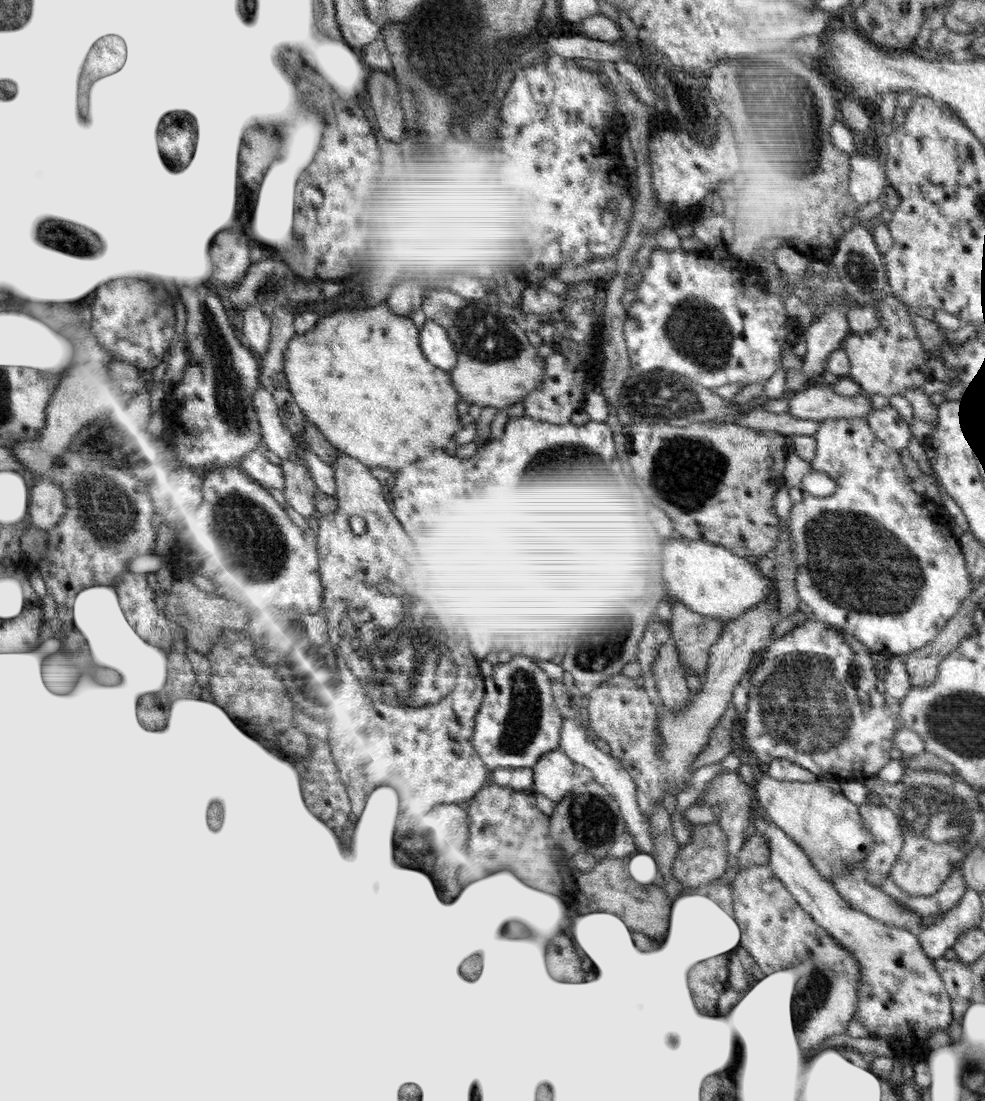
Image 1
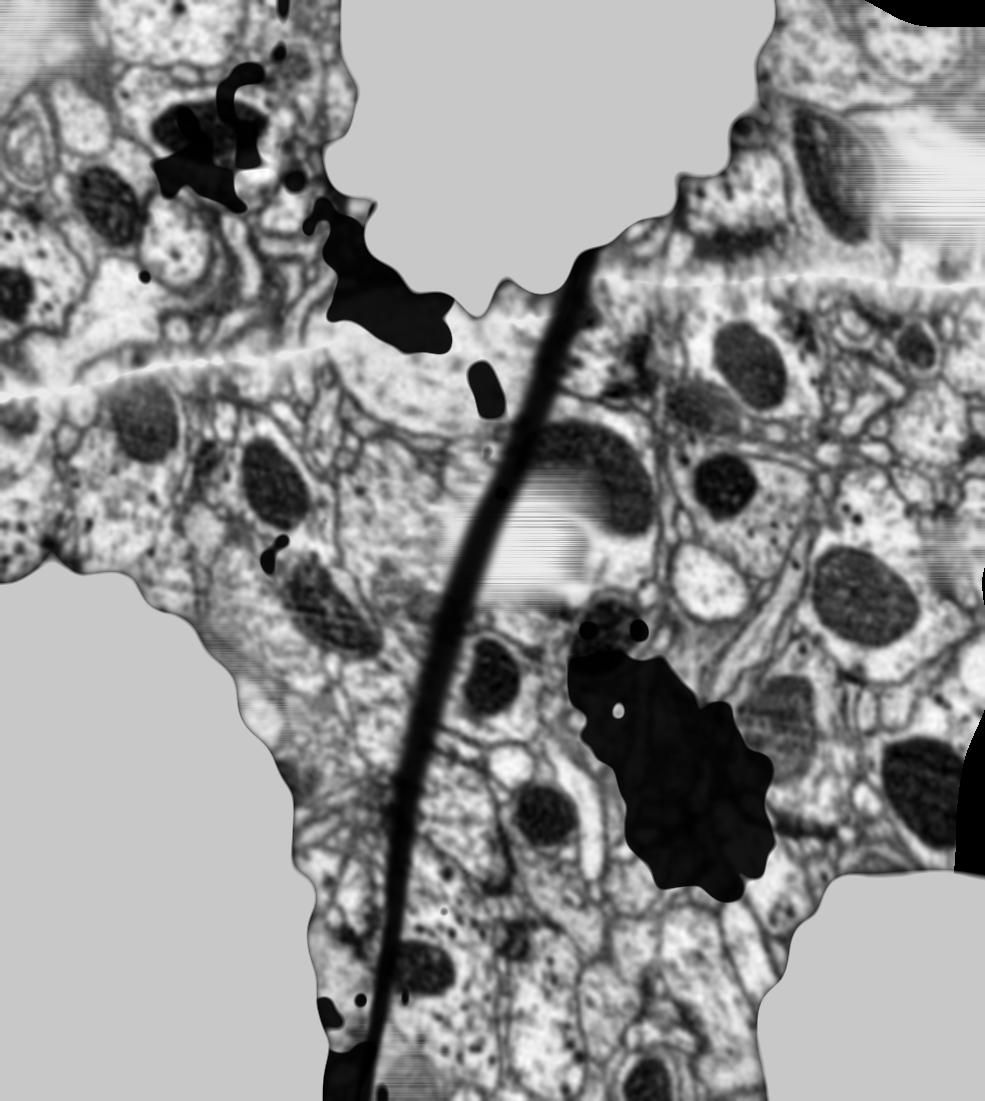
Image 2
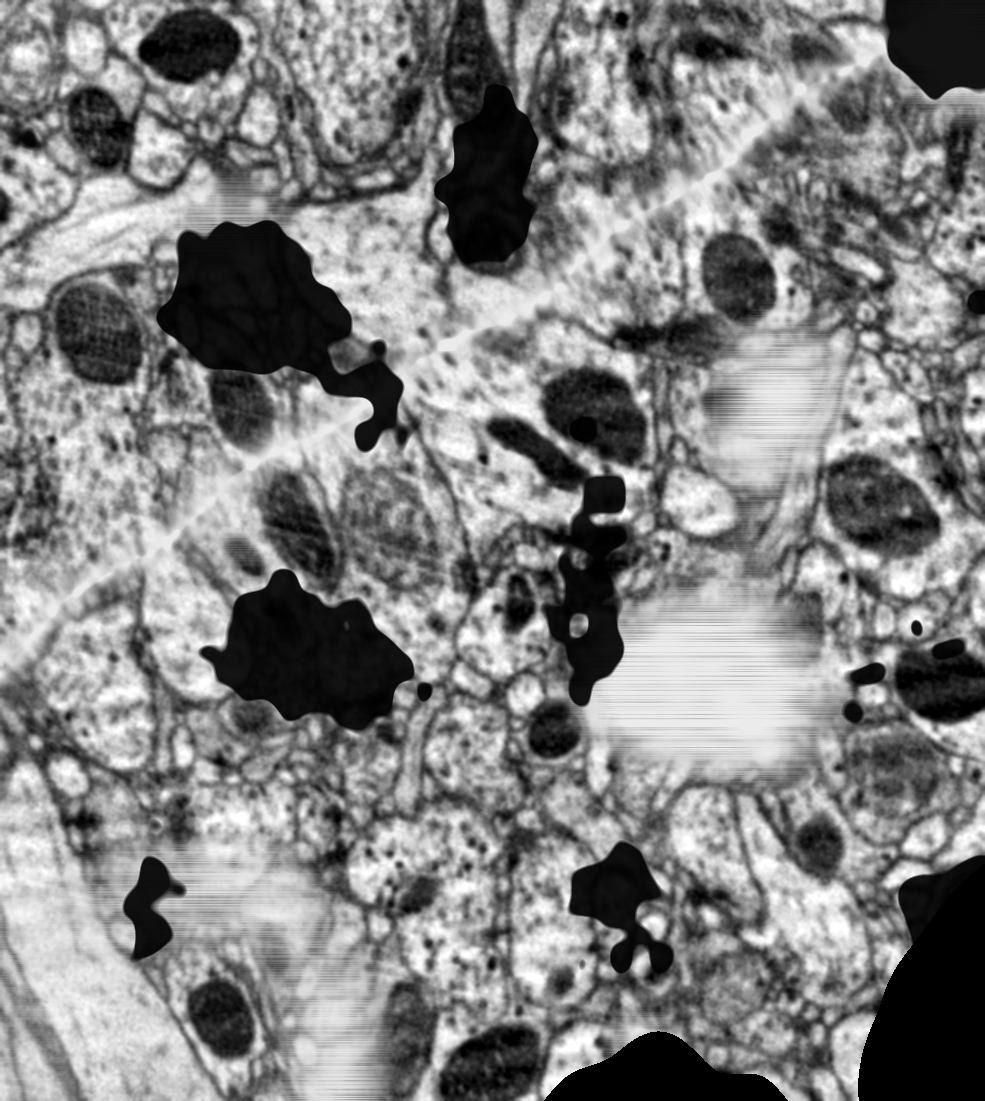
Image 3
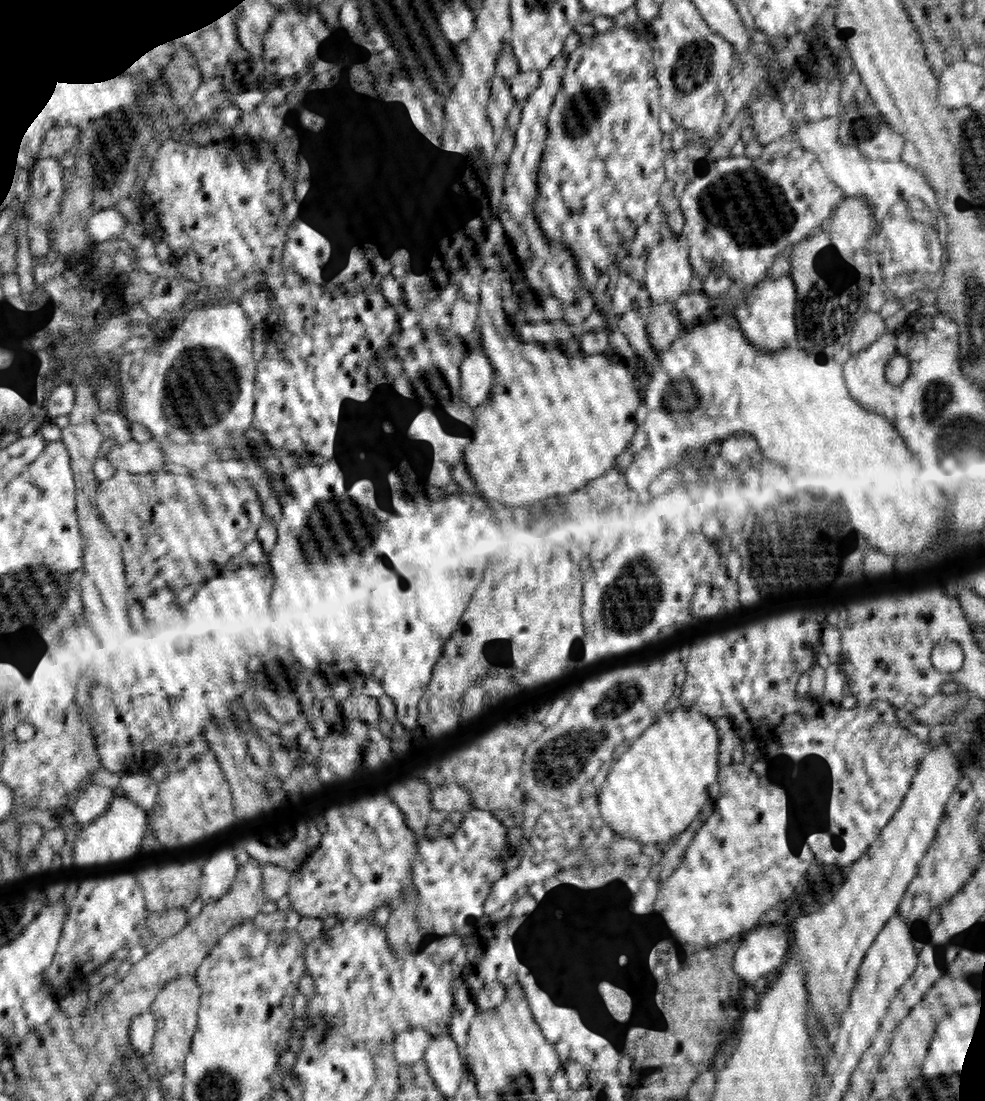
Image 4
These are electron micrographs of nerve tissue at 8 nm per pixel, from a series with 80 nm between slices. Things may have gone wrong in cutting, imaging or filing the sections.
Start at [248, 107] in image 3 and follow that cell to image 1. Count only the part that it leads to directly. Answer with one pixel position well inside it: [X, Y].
[226, 263]

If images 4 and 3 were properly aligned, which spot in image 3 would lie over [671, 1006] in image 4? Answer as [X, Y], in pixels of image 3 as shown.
[140, 834]

